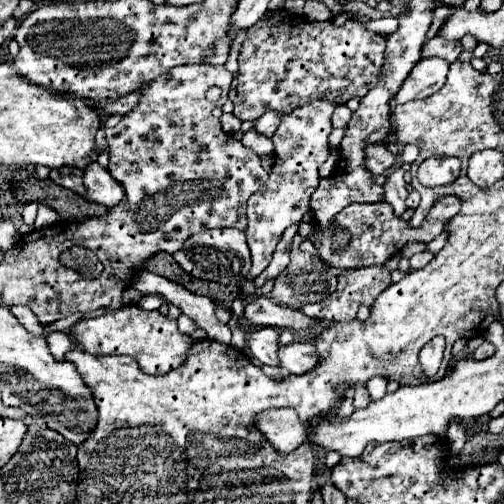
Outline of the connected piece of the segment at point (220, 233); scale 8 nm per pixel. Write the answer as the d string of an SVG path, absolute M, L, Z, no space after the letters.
M209 229L195 237L189 237L183 243L183 249L177 251L175 261L181 265L181 269L197 279L205 281L217 281L217 283L235 283L237 275L245 275L251 267L251 253L245 241L245 233L239 229Z

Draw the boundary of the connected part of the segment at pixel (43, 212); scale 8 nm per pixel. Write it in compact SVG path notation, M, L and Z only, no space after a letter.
M39 205L39 211L37 211L37 221L35 221L35 229L43 229L43 227L51 227L59 221L59 215L57 211L53 211L51 207L47 205Z

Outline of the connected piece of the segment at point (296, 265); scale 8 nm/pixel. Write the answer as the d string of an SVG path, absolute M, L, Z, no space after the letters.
M295 235L291 263L281 277L275 279L275 287L269 293L275 303L291 309L301 309L307 303L319 303L337 287L337 277L333 271L311 271L311 257L299 249L299 243L301 237Z

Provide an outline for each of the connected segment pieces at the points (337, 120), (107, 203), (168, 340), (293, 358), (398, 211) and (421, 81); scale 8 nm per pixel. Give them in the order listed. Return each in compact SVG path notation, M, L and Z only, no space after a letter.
M339 105L339 109L331 115L331 117L333 117L333 119L331 119L331 121L333 121L331 125L333 125L333 127L345 127L345 125L349 123L351 116L352 112L347 109L347 105Z
M93 163L85 169L83 185L85 185L85 193L87 193L85 199L91 203L111 208L123 199L123 187L99 163Z
M125 305L117 311L107 311L97 319L83 319L73 325L71 339L85 347L93 355L119 353L131 355L137 359L139 367L149 375L165 375L171 369L177 369L187 359L187 351L193 345L189 335L179 333L177 321L161 315L159 311L143 311L139 305Z
M291 343L279 349L281 367L289 369L293 375L309 373L311 367L315 367L315 361L319 361L315 345L311 343Z
M399 167L391 169L391 173L387 175L389 181L383 187L385 189L385 201L393 207L393 213L397 217L401 217L405 213L405 209L407 209L407 205L405 205L405 199L407 199L407 183L405 183L403 175L405 175L403 169L399 169Z
M439 57L421 59L413 67L409 77L403 81L399 93L395 95L395 103L407 103L411 99L425 99L433 95L447 81L447 73L449 73L447 61Z

